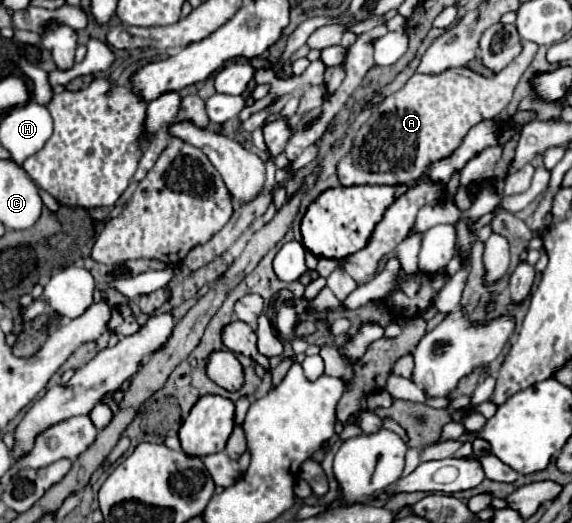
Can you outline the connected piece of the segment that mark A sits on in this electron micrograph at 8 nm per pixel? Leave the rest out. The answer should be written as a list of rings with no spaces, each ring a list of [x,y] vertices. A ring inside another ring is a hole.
[[[527,42],[523,52],[499,74],[485,78],[469,68],[449,68],[441,74],[413,74],[407,84],[389,94],[357,132],[353,150],[339,162],[337,176],[343,186],[361,184],[413,184],[433,162],[447,158],[463,136],[481,120],[499,116],[511,102],[521,74],[537,54],[537,44]]]

